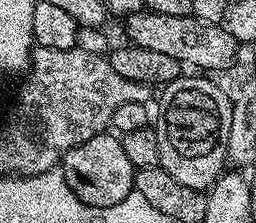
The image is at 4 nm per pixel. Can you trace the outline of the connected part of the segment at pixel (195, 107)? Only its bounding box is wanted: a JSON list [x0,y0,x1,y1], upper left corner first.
[155,75,234,190]

